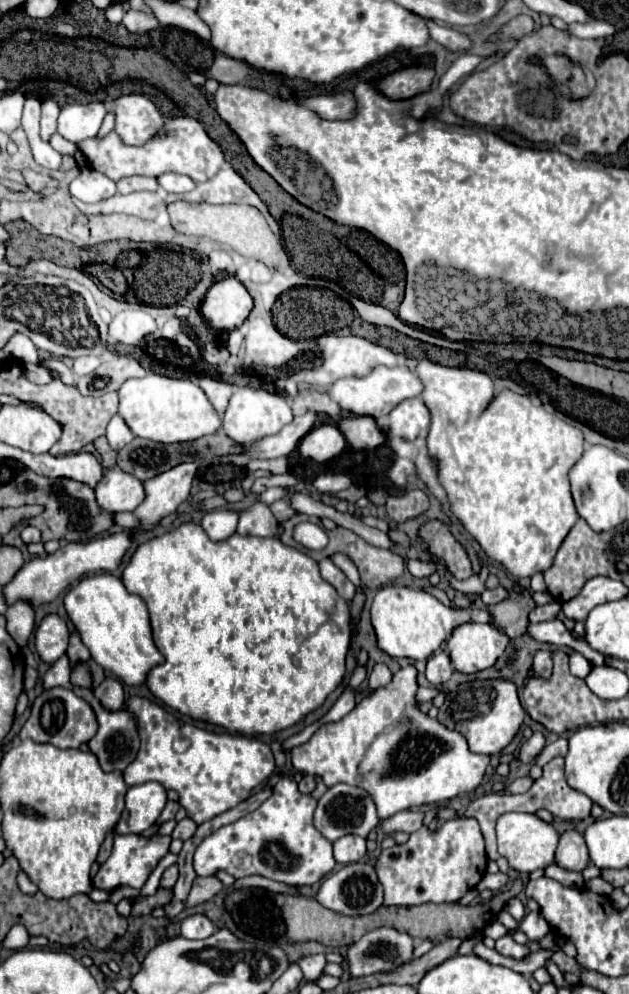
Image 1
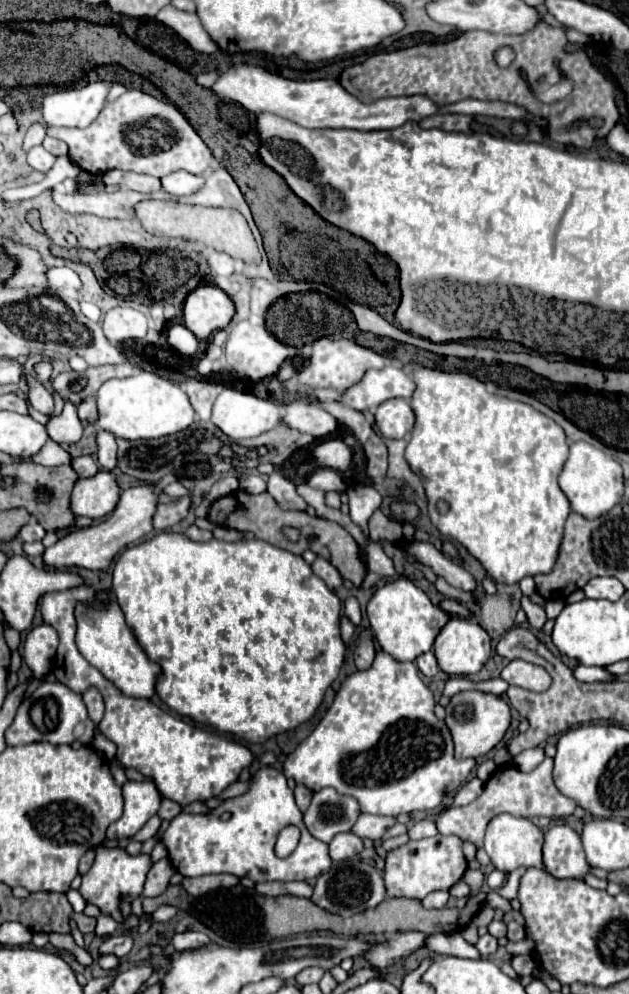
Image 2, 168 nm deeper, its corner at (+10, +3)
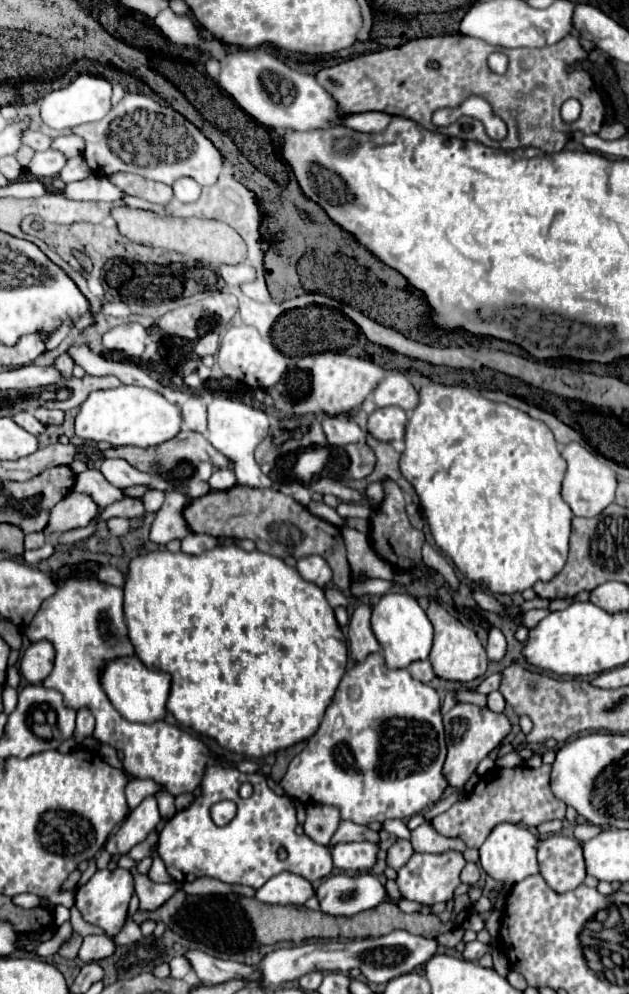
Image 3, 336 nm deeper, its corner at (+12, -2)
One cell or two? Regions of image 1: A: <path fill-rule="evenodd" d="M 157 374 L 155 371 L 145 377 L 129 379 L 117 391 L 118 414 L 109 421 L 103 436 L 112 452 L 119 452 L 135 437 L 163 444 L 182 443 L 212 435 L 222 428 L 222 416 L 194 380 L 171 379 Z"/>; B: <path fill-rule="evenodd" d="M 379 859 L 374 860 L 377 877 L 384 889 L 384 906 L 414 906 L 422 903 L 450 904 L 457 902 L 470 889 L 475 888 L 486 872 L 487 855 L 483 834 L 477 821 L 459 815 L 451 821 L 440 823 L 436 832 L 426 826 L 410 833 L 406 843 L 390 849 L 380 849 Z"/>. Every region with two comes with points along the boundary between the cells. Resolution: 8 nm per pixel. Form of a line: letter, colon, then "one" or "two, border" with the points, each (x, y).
A: two, border (118, 413), (122, 421), (135, 436)
B: one

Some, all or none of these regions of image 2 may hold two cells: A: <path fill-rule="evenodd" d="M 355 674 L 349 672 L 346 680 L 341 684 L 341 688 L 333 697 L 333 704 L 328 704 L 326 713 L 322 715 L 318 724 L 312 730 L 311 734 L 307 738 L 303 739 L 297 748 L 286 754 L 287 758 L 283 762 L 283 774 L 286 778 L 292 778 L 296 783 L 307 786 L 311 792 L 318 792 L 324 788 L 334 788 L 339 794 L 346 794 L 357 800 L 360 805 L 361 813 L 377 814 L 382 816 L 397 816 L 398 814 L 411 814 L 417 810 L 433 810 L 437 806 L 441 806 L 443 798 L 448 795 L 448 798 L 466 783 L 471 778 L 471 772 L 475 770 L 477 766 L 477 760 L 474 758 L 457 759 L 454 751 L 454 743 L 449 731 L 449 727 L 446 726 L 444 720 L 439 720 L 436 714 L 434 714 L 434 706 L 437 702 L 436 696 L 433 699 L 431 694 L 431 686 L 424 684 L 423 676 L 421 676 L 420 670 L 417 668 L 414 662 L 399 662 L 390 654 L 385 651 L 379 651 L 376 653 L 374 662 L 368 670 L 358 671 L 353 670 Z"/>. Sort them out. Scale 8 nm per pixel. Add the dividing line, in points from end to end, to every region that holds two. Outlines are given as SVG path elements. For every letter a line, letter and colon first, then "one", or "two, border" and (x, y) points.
A: one

